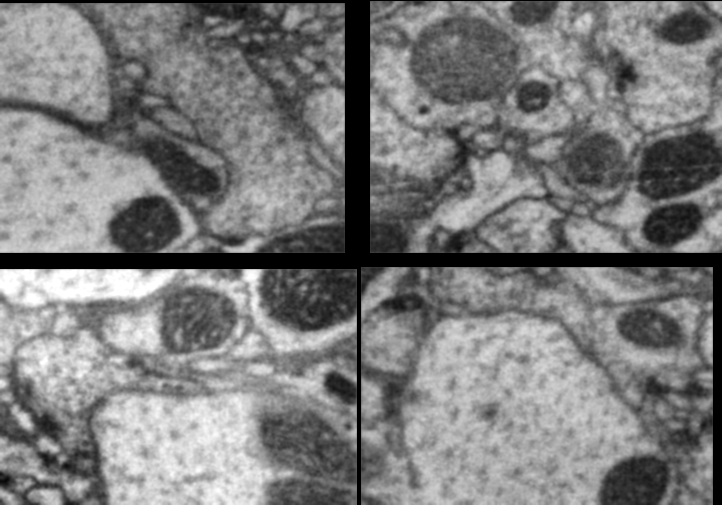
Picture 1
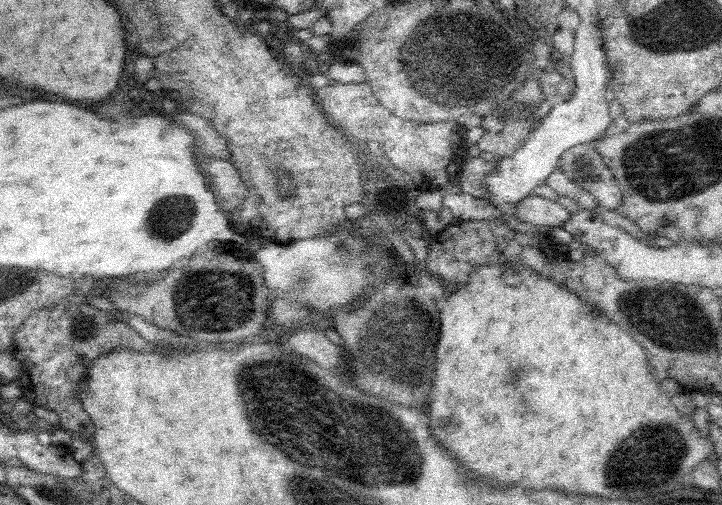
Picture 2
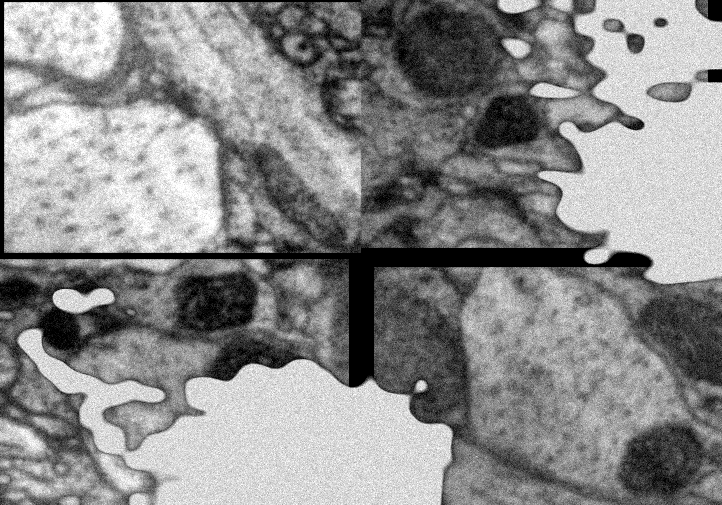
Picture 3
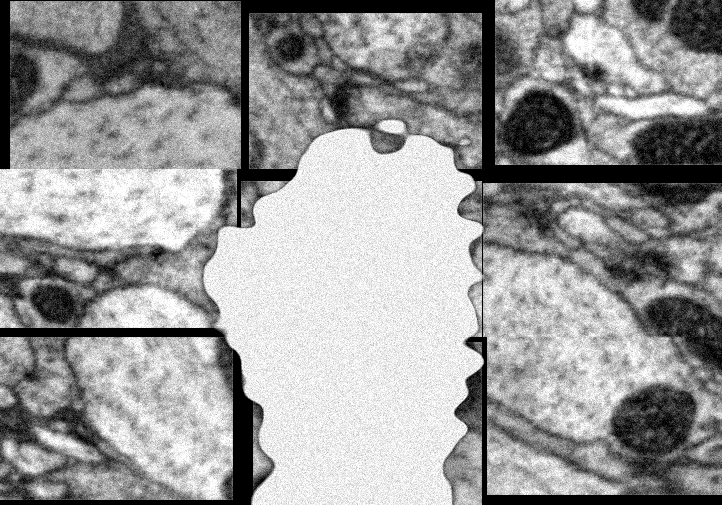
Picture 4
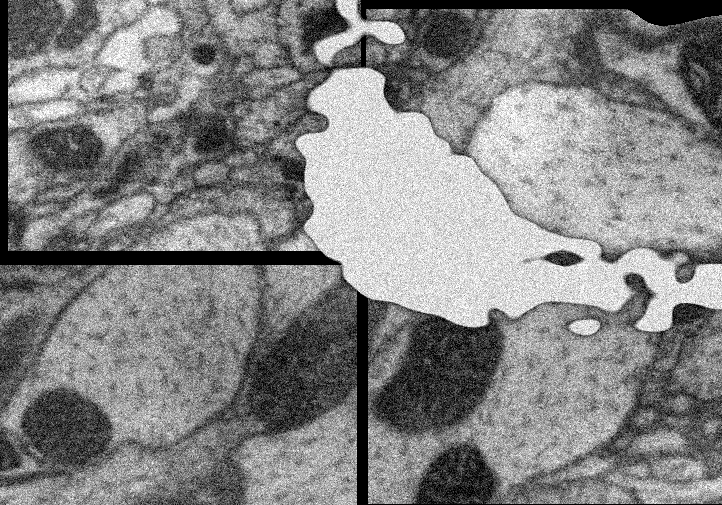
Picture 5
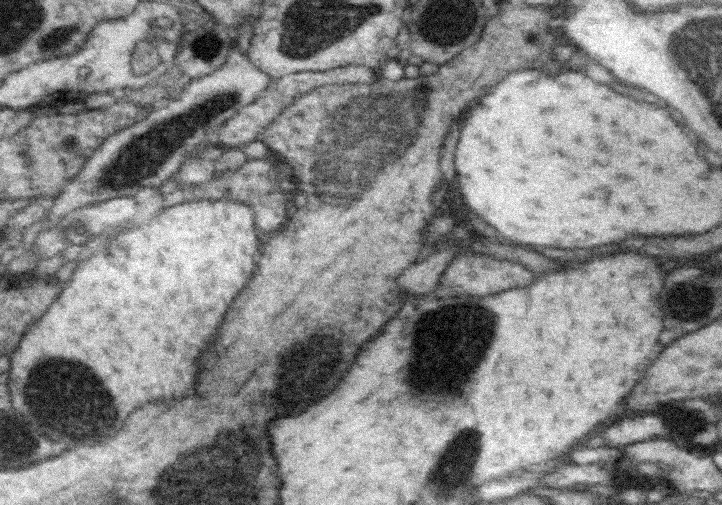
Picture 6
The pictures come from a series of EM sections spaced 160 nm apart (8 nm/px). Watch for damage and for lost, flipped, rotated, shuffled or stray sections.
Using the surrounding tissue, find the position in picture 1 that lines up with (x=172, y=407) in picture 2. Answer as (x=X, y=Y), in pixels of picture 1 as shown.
(x=168, y=423)

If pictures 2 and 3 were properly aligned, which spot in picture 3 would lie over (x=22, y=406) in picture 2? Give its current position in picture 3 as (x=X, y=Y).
(x=10, y=412)

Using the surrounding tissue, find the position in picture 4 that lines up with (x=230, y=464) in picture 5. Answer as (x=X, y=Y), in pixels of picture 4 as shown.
(x=492, y=441)

